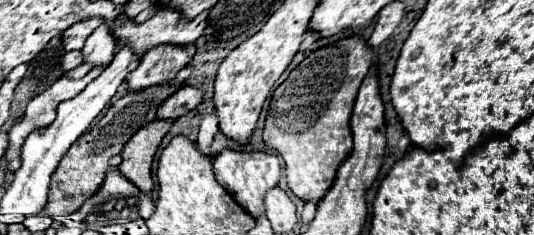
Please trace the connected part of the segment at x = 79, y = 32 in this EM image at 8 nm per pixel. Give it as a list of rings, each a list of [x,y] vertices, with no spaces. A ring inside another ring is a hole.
[[[93,17],[93,19],[85,19],[85,21],[73,25],[69,31],[65,31],[65,33],[61,35],[65,51],[81,51],[85,39],[87,39],[87,37],[97,29],[97,25],[101,25],[101,23],[103,23],[103,19]]]

